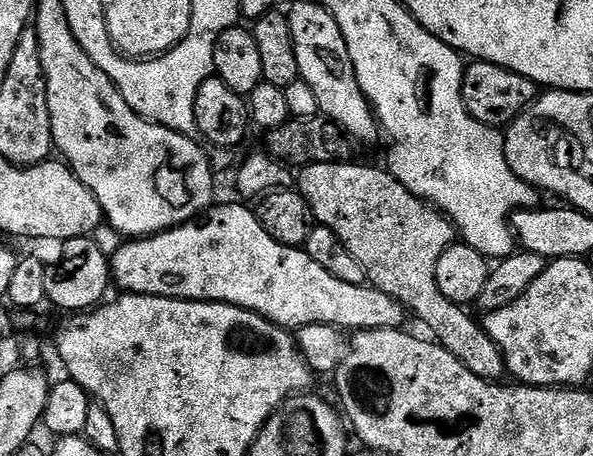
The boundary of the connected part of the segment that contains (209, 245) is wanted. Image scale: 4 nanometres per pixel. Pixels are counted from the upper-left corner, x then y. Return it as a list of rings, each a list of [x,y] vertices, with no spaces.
[[[242,202],[239,203],[223,203],[220,207],[218,205],[212,206],[210,210],[200,215],[198,219],[193,219],[190,223],[183,223],[180,227],[174,227],[172,231],[162,231],[156,235],[149,235],[145,239],[123,241],[123,244],[116,249],[115,255],[113,251],[109,259],[114,286],[116,288],[119,286],[118,290],[128,295],[152,295],[153,297],[169,297],[170,299],[192,299],[193,301],[201,301],[202,303],[231,303],[235,307],[244,307],[247,311],[263,315],[270,323],[276,323],[278,327],[284,329],[298,329],[305,325],[329,325],[330,327],[338,327],[354,333],[357,331],[385,329],[386,327],[399,329],[404,326],[403,318],[405,318],[405,312],[397,301],[393,301],[393,297],[381,293],[376,287],[370,285],[349,285],[346,281],[338,279],[338,277],[332,277],[326,269],[321,269],[321,265],[317,265],[317,261],[312,261],[309,258],[309,253],[303,247],[281,245],[281,241],[269,237],[269,233],[261,225],[258,214],[252,208],[250,211],[249,208],[242,207],[242,205],[247,206]]]

